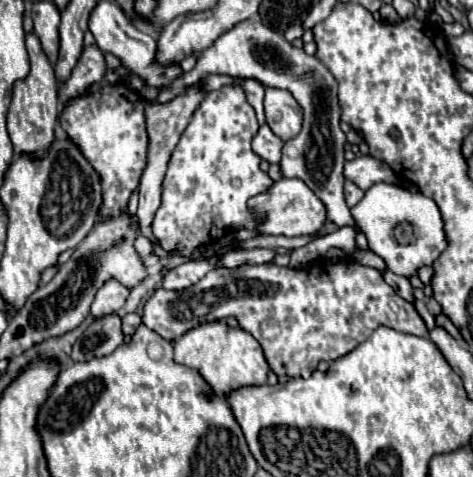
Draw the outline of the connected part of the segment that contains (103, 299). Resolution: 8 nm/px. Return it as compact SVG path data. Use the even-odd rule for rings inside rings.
M108 279L96 293L96 299L92 303L92 315L104 317L104 315L116 313L120 307L124 307L128 293L130 293L128 287L122 287L118 279Z

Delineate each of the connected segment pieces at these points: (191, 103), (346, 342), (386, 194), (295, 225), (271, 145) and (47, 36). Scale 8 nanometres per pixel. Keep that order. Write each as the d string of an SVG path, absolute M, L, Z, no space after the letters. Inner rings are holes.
M190 87L182 95L172 99L170 103L146 105L146 127L148 127L150 147L148 147L148 165L146 165L146 171L144 171L142 181L140 181L140 205L138 205L136 217L138 217L140 233L158 246L160 246L158 240L152 235L152 223L154 223L154 215L156 215L156 211L160 207L160 193L162 193L162 179L164 179L164 173L166 173L166 165L168 165L172 149L176 147L176 143L180 139L180 133L188 125L194 109L200 105L202 97L204 97L204 93Z
M342 259L340 263L314 263L304 269L276 267L276 265L240 265L236 269L212 269L204 279L184 291L156 289L146 301L142 311L142 323L156 331L166 341L176 341L186 331L200 323L236 317L238 325L252 333L252 337L262 345L270 369L276 375L304 377L308 379L320 361L336 361L366 341L374 329L380 325L426 337L428 329L424 319L418 315L414 305L396 295L396 291L382 279L382 273L372 267L364 267L354 259Z
M376 183L366 191L364 199L356 207L352 207L352 217L368 237L368 247L376 255L380 255L386 267L396 275L410 279L418 275L420 267L432 265L434 259L438 259L438 255L446 251L446 231L442 223L442 213L438 211L438 205L430 197L424 197L422 193L410 193L408 189L390 183ZM404 221L416 227L416 241L412 245L400 247L392 231L398 223Z
M280 179L274 183L266 193L256 195L250 199L250 209L256 217L266 215L266 221L260 223L258 231L264 235L284 235L284 237L298 237L298 235L314 235L318 233L326 219L326 207L322 207L322 201L306 183L300 179Z
M268 125L260 127L258 135L254 137L252 141L252 149L266 161L270 163L278 163L282 159L282 147L284 147L284 141L278 139L278 135L272 133L272 129Z
M40 1L32 7L32 21L34 21L34 33L42 43L42 49L50 63L56 63L58 59L58 25L60 25L60 13L54 3Z

